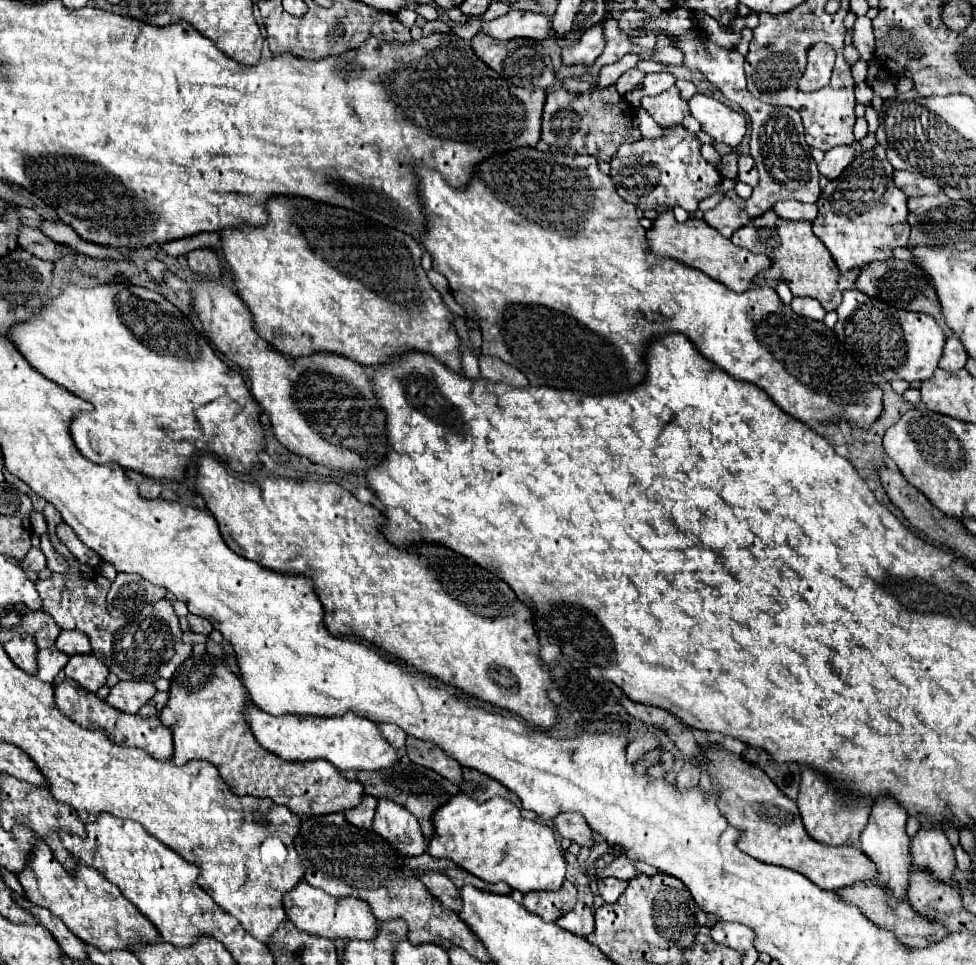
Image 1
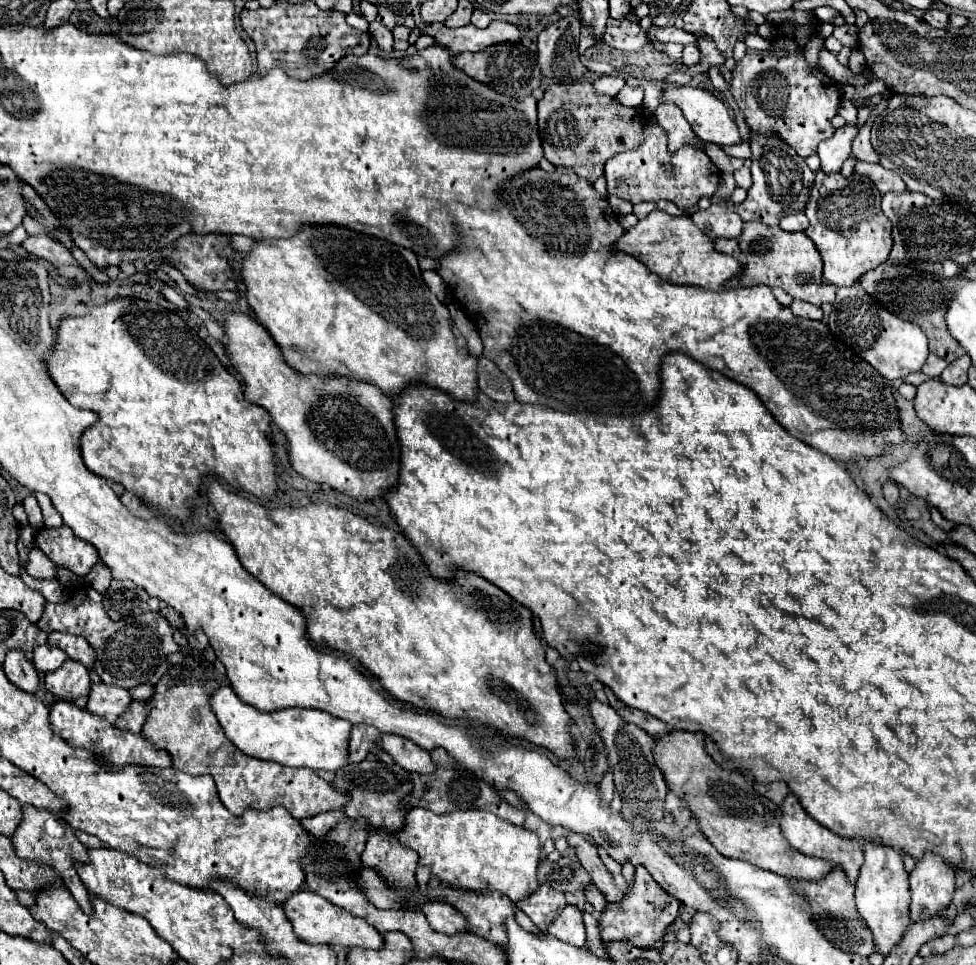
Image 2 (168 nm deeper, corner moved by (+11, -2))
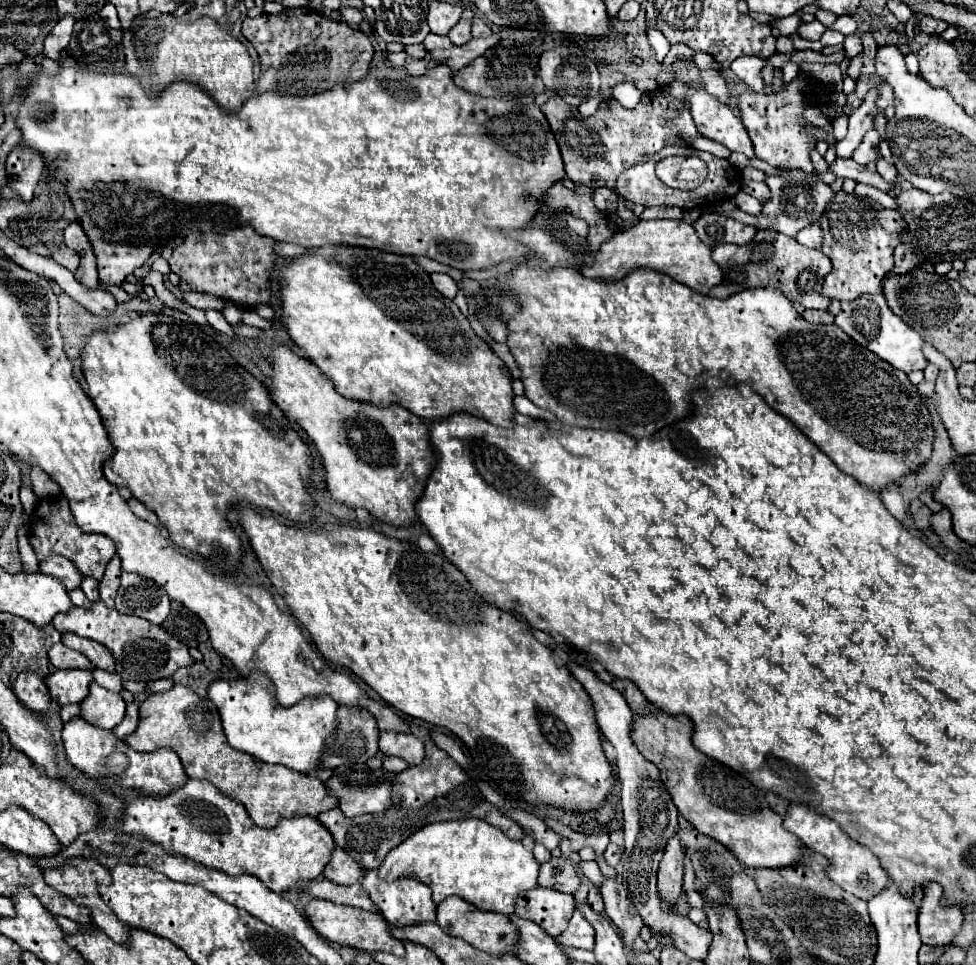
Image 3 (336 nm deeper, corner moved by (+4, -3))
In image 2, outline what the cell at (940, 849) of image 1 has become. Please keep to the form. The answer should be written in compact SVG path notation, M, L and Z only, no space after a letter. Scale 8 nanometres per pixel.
M925 854L909 876L911 884L911 920L927 920L941 910L947 910L955 892L955 870L939 856Z

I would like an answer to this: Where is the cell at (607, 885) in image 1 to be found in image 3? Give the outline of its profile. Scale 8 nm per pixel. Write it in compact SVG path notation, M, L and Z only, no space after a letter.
M590 887L588 891L588 905L596 911L596 913L604 913L604 903L602 903L602 895L596 887Z

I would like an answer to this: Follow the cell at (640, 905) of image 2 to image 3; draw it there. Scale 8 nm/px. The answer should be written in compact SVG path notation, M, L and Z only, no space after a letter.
M672 837L664 849L664 857L658 867L658 895L672 909L682 897L682 871L684 853L678 837Z

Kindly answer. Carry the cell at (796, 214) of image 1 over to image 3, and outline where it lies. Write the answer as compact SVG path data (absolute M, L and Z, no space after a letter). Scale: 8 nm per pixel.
M814 223L814 225L808 225L806 229L798 231L796 241L802 243L802 245L808 245L808 247L816 247L816 249L820 249L820 245L822 245L822 229L820 229L820 225Z

